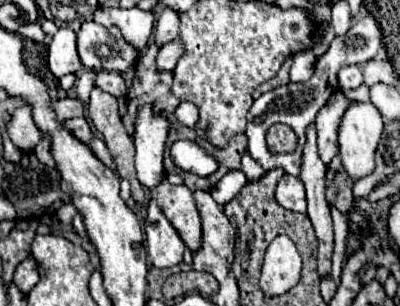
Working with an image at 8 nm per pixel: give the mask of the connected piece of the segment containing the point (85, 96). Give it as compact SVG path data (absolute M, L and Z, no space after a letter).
M85 71L85 73L81 73L81 75L77 77L75 89L77 89L77 95L79 95L79 99L81 99L83 103L89 101L89 91L91 91L93 85L95 85L95 83L93 83L95 77L97 77L97 71Z

